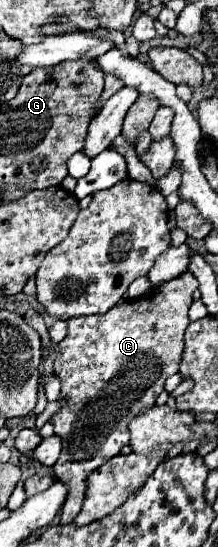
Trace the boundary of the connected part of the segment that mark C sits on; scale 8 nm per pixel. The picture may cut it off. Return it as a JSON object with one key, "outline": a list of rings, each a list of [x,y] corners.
{"outline":[[[187,270],[175,280],[153,286],[141,298],[113,306],[107,314],[69,318],[69,334],[59,342],[61,356],[55,360],[61,396],[67,402],[51,418],[55,434],[63,440],[55,478],[69,486],[61,524],[69,524],[81,510],[87,474],[121,452],[129,442],[129,420],[153,406],[167,376],[179,370],[183,334],[189,326],[187,310],[197,288],[197,280]]]}

